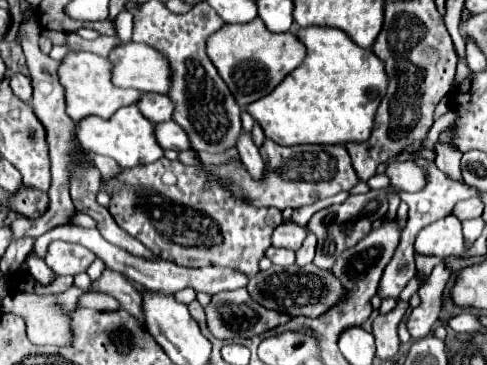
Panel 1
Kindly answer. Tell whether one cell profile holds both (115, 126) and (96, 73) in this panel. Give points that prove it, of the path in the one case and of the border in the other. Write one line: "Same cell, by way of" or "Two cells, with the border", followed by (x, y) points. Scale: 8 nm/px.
Two cells, with the border (76, 123), (81, 118), (92, 115), (107, 119), (125, 106), (136, 105)

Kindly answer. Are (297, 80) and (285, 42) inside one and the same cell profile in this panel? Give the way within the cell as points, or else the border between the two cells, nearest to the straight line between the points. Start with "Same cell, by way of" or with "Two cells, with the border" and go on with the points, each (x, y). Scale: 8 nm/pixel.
Two cells, with the border (244, 110), (249, 104), (264, 98), (269, 92), (276, 89), (287, 74), (290, 74), (303, 63), (306, 56), (306, 48), (294, 31)

